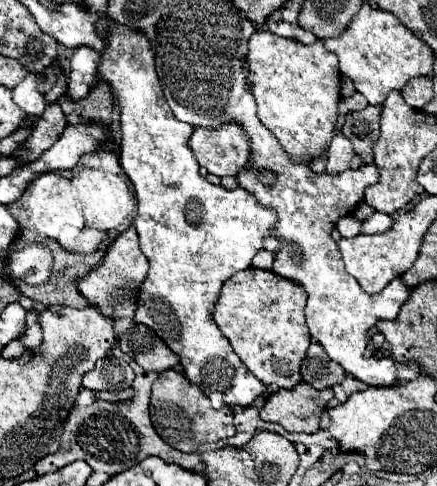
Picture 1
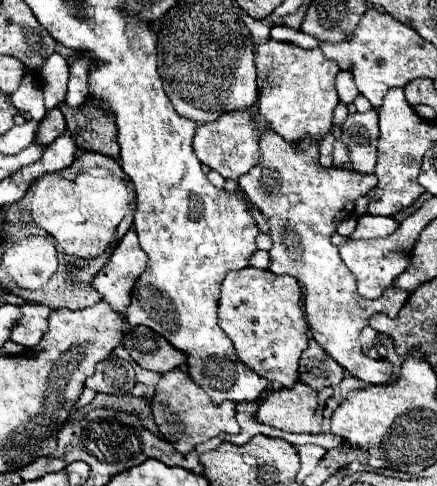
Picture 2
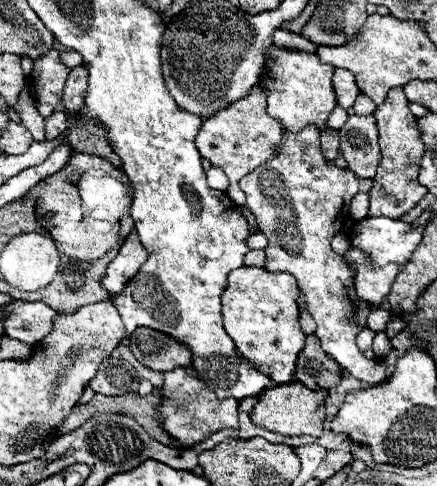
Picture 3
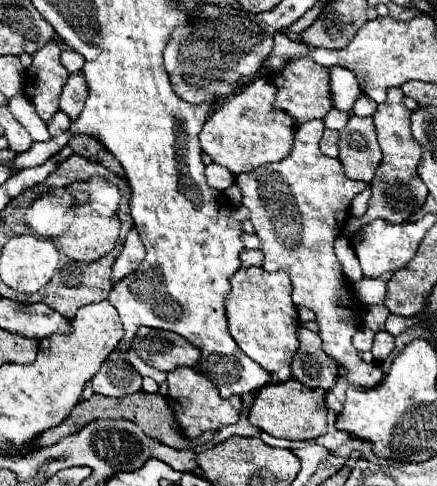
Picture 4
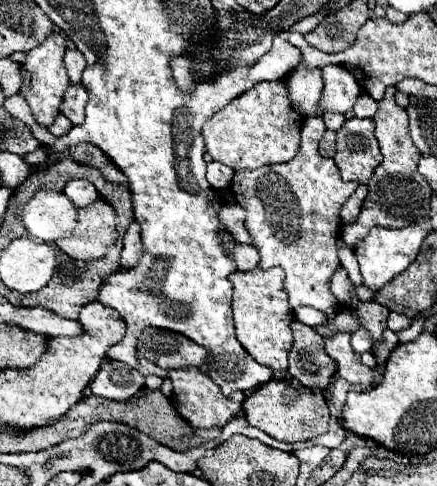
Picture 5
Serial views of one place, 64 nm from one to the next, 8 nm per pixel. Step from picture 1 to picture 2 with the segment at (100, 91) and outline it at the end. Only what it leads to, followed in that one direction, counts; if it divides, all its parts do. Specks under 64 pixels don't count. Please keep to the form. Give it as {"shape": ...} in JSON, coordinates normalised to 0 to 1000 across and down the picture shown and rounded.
{"shape":[[[211,202],[197,206],[178,226],[160,222],[146,210],[137,210],[133,218],[151,243],[156,272],[174,280],[188,309],[233,313],[243,321],[261,321],[261,329],[275,325],[275,305],[265,292],[265,251],[252,226],[238,226]]]}

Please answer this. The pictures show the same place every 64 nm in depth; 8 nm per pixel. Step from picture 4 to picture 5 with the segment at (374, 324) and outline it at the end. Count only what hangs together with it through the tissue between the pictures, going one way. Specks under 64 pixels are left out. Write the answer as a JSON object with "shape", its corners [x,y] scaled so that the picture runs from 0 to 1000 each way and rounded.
{"shape":[[[824,621],[815,634],[815,646],[824,654],[824,671],[833,671],[856,691],[856,716],[860,716],[879,675],[883,675],[883,650],[892,646],[892,638],[865,621],[842,621],[842,626]]]}

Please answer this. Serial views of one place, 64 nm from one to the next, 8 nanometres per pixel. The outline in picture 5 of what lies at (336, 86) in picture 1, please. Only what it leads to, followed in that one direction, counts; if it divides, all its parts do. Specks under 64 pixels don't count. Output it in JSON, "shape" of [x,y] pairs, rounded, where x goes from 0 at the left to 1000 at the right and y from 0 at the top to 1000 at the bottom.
{"shape":[[[682,132],[650,165],[659,181],[659,202],[668,210],[668,222],[691,239],[732,239],[732,202],[741,185],[737,144],[732,140],[705,140],[696,132]]]}

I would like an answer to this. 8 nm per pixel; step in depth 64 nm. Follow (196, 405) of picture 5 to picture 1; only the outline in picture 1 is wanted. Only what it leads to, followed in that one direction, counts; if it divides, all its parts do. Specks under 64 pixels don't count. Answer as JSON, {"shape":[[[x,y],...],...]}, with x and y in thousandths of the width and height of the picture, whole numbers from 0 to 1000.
{"shape":[[[375,761],[362,770],[362,782],[348,790],[343,815],[343,864],[357,889],[403,926],[412,930],[449,930],[467,909],[499,909],[540,893],[531,872],[531,840],[513,835],[508,844],[490,844],[481,835],[476,815],[458,807],[444,790],[421,782],[416,765]]]}

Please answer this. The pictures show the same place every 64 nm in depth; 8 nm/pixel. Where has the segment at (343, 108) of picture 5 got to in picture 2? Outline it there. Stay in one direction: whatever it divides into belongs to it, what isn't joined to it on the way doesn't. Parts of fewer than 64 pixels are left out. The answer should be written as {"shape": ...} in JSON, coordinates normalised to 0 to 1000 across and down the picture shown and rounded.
{"shape":[[[778,144],[767,163],[767,179],[778,198],[778,210],[792,218],[805,214],[805,206],[819,198],[819,181],[801,148]]]}

